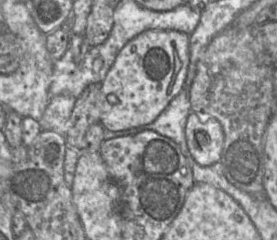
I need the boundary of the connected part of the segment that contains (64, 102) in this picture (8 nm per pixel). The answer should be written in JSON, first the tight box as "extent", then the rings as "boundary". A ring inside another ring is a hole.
{"extent":[38,94,75,137],"boundary":[[[66,94],[50,98],[42,117],[38,121],[41,130],[53,131],[65,137],[75,102],[75,97]]]}

